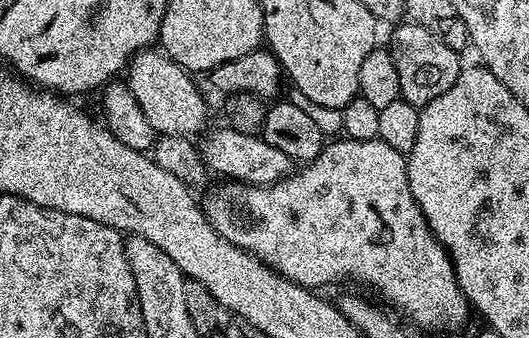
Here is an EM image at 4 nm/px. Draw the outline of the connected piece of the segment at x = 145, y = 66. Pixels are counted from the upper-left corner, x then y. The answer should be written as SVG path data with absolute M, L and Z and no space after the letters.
M159 49L138 51L131 56L125 71L127 88L133 93L137 105L141 105L141 113L145 113L149 125L159 135L195 137L202 129L207 119L207 103L191 79L194 78Z

